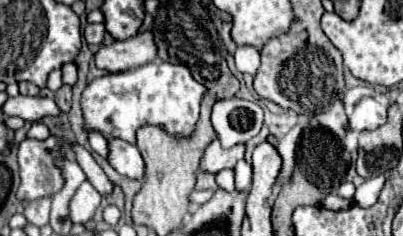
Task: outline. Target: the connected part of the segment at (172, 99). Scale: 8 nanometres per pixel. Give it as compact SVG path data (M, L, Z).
M149 62L137 70L103 74L87 84L81 94L83 128L85 132L101 132L103 136L121 138L136 144L136 132L143 124L165 126L169 134L189 136L199 118L199 104L203 98L203 86L191 78L191 72L183 64Z

